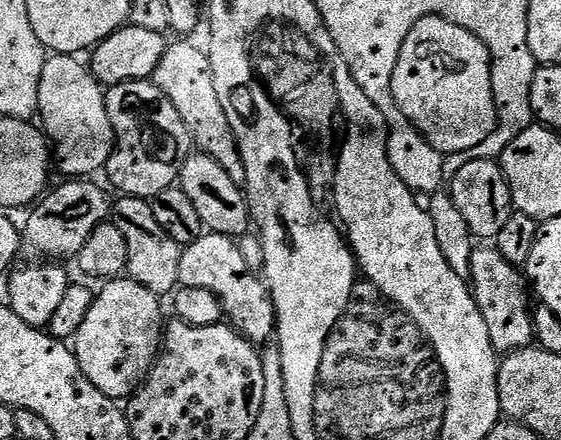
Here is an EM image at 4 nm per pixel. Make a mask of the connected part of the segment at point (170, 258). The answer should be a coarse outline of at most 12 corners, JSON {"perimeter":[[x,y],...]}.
{"perimeter":[[119,195],[125,275],[159,298],[179,287],[183,245],[149,199]]}

